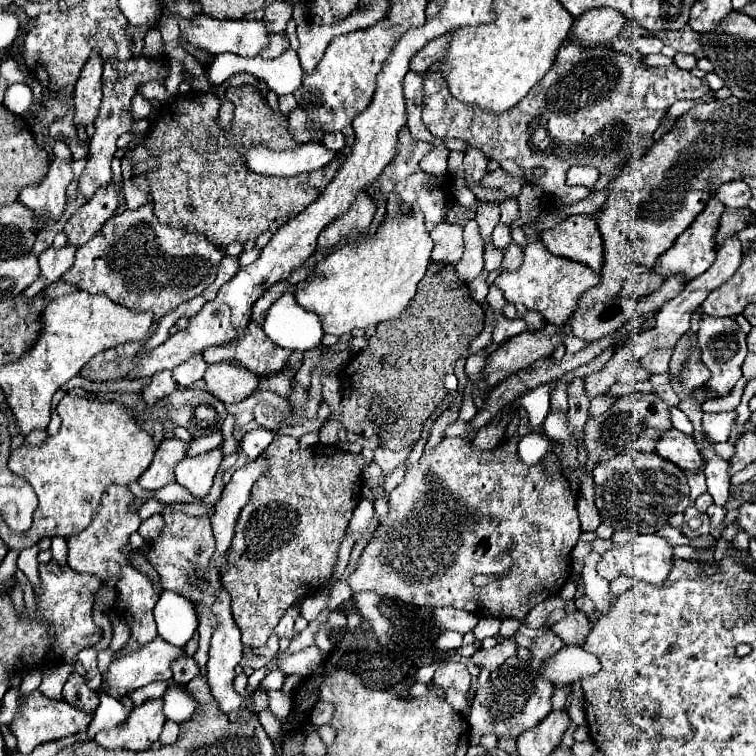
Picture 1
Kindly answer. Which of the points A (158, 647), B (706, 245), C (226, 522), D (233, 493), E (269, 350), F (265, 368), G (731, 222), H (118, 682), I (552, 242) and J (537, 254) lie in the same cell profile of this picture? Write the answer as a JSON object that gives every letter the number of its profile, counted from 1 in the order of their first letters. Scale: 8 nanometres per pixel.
{"A":1,"B":2,"C":3,"D":3,"E":4,"F":4,"G":5,"H":1,"I":6,"J":7}

